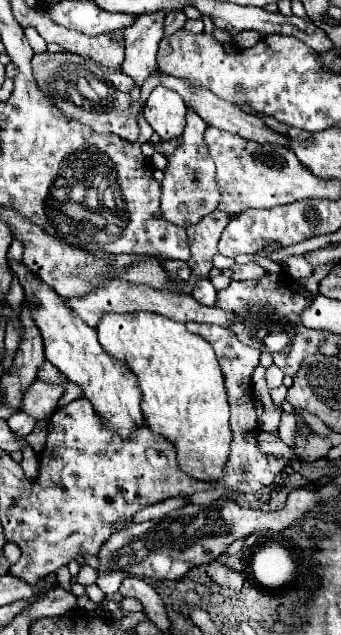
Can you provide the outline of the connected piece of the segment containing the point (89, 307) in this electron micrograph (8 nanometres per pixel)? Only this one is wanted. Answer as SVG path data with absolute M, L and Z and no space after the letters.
M104 285L100 293L92 293L92 297L84 297L84 301L68 301L72 311L84 319L88 325L96 327L96 321L102 311L116 311L116 313L134 313L134 311L152 311L160 313L172 321L180 323L214 323L222 327L232 327L236 323L236 313L234 311L224 311L214 307L200 305L192 295L176 295L168 291L156 291L156 289L144 289L144 285Z

